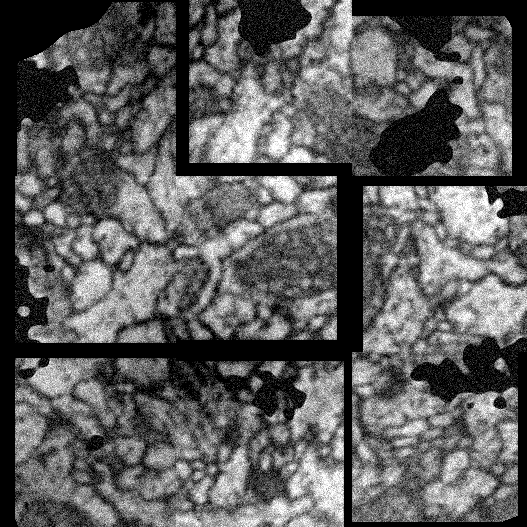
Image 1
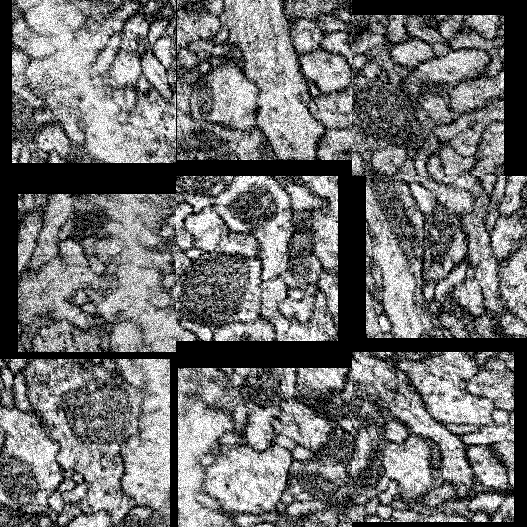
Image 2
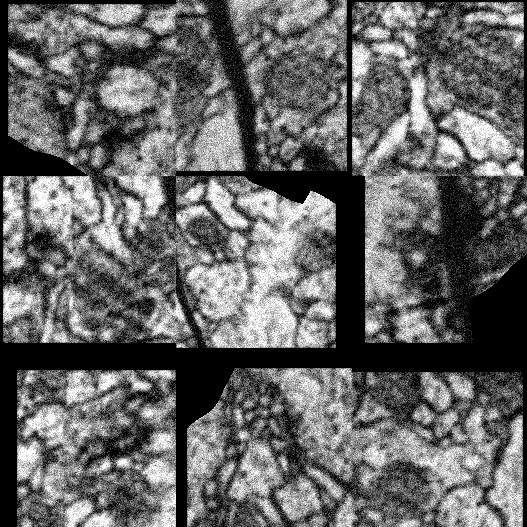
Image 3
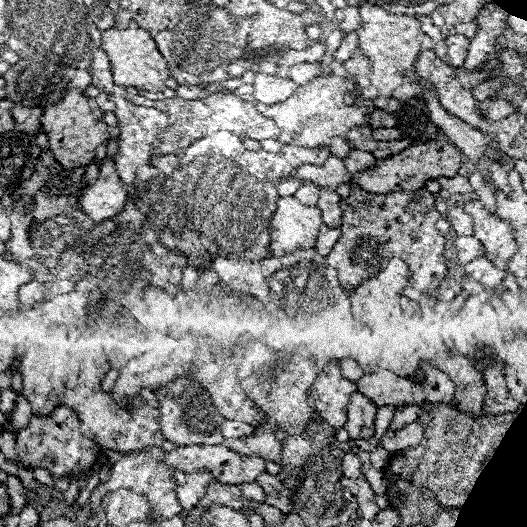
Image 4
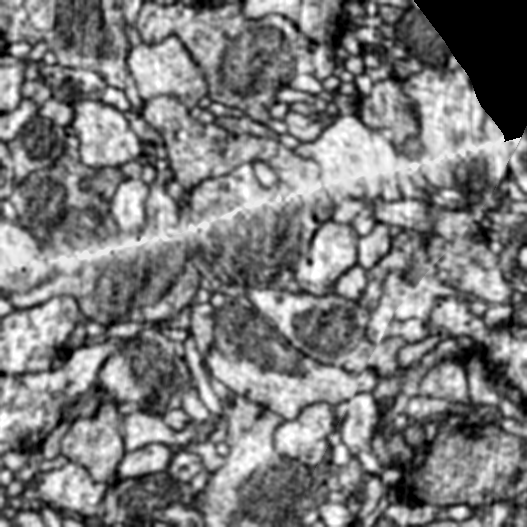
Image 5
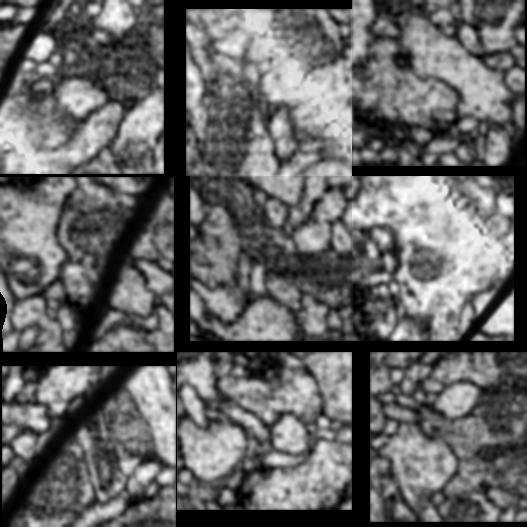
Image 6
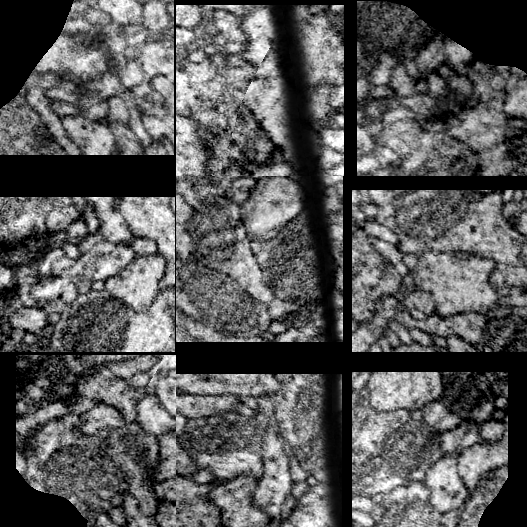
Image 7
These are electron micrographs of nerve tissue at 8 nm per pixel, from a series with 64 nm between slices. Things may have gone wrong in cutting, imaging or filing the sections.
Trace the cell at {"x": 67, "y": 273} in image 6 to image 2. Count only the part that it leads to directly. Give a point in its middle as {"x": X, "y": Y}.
{"x": 84, "y": 409}

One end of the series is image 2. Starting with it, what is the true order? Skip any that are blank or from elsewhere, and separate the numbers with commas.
2, 1, 4, 7, 5, 3, 6

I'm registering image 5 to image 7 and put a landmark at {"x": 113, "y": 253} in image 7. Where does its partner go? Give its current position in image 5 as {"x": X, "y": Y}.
{"x": 364, "y": 414}

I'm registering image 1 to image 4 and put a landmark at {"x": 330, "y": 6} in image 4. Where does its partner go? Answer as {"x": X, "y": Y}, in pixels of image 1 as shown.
{"x": 395, "y": 451}

